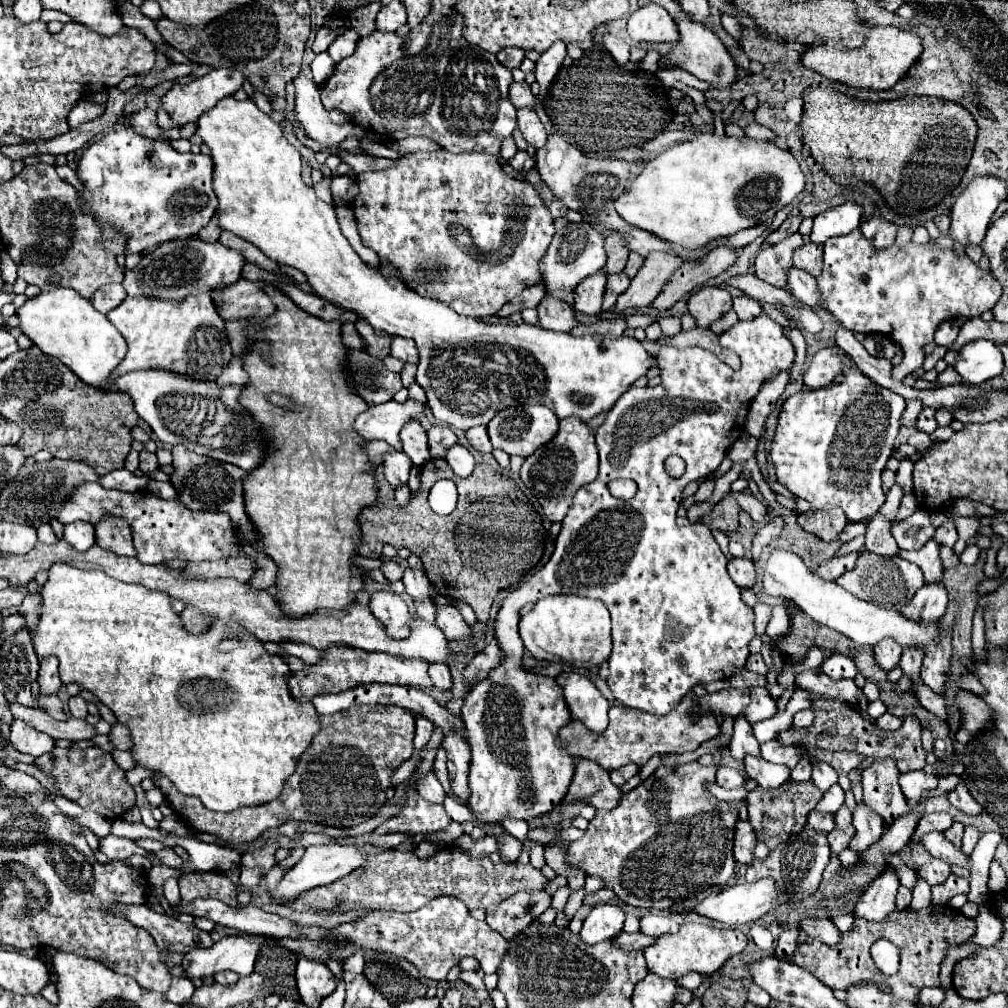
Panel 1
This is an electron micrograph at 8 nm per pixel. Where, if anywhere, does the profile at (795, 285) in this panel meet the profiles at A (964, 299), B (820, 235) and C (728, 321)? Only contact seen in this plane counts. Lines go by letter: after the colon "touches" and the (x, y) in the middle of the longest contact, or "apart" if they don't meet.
A: touches (820, 293)
B: apart
C: apart

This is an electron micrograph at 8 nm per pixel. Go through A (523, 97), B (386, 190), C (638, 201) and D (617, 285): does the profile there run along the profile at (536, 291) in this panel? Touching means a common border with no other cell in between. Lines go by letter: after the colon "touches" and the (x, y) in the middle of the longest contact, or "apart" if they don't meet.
A: apart
B: touches (517, 295)
C: apart
D: apart

